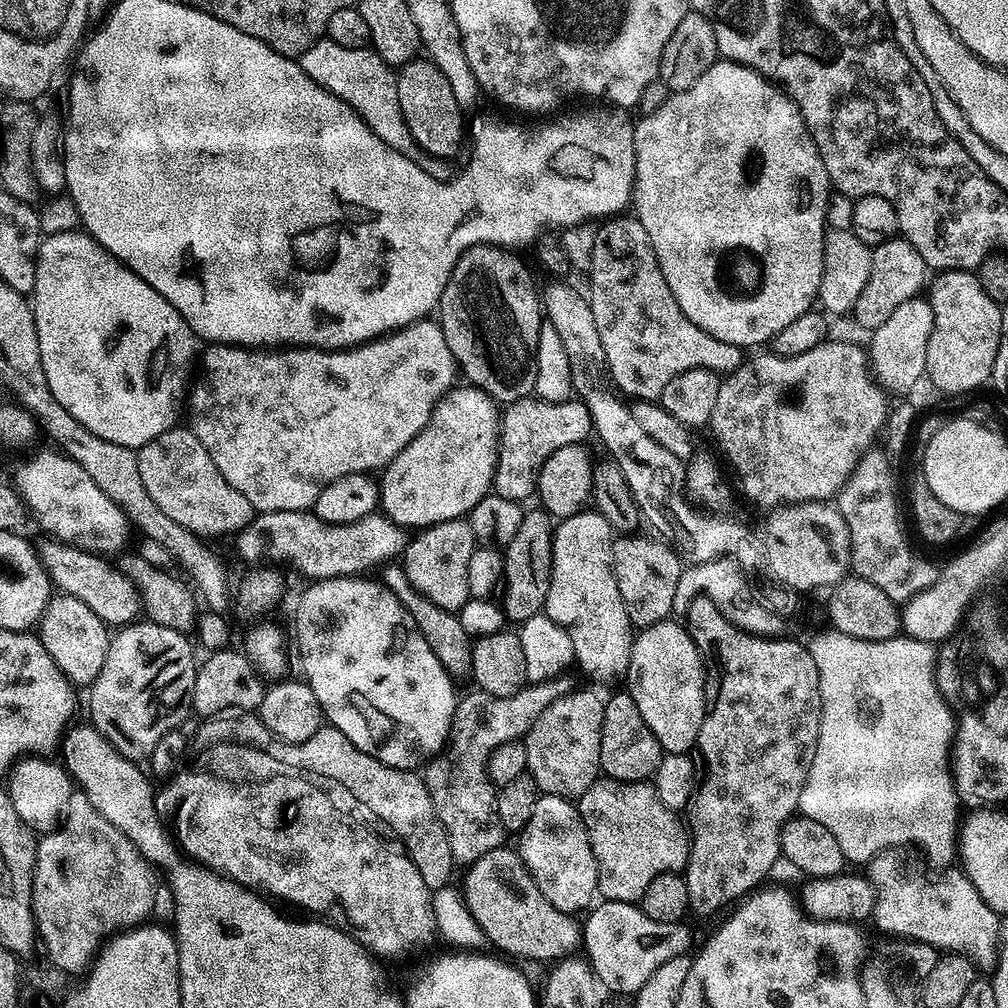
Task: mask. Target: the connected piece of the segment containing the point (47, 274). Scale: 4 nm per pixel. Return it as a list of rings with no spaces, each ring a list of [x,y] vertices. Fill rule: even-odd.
[[[73,230],[41,239],[30,303],[48,389],[66,414],[82,422],[98,438],[137,450],[158,438],[158,434],[177,427],[176,419],[181,419],[198,360],[198,337],[154,286],[114,258],[87,232]]]

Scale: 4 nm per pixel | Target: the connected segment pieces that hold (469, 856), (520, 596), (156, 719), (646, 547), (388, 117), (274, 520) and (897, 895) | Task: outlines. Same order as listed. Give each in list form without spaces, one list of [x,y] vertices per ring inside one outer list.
[[[555,679],[546,684],[528,684],[518,694],[506,698],[472,690],[469,696],[457,699],[446,750],[427,761],[422,772],[434,810],[450,838],[452,858],[457,865],[473,864],[482,854],[490,854],[490,850],[505,843],[506,833],[496,813],[497,789],[488,778],[488,755],[506,742],[527,736],[542,710],[564,695],[566,688],[560,683]]]
[[[543,510],[525,511],[522,522],[518,526],[518,534],[507,541],[503,549],[504,579],[502,581],[502,607],[509,621],[522,622],[531,616],[539,616],[544,610],[544,599],[550,590],[550,574],[552,573],[552,534],[553,517]]]
[[[133,622],[127,626],[121,627],[120,632],[111,637],[108,642],[108,649],[106,650],[106,662],[102,662],[102,670],[98,670],[98,678],[94,678],[94,682],[87,689],[88,692],[88,712],[92,715],[90,720],[91,727],[99,730],[102,735],[108,739],[109,742],[114,745],[115,748],[121,752],[128,760],[134,760],[137,762],[143,761],[144,759],[151,757],[154,746],[158,746],[158,738],[162,738],[173,730],[181,727],[180,723],[183,722],[187,716],[190,716],[192,712],[192,691],[194,690],[194,678],[196,677],[196,669],[198,667],[197,657],[192,657],[192,644],[193,641],[189,639],[185,633],[174,630],[173,628],[167,628],[161,624],[153,624],[151,622]]]
[[[620,534],[612,541],[612,569],[618,582],[618,594],[622,594],[622,602],[626,602],[626,614],[637,629],[649,628],[658,622],[669,619],[674,612],[674,590],[682,571],[682,560],[675,548],[663,539],[651,540],[641,534]]]
[[[321,38],[302,53],[298,62],[302,70],[306,70],[306,74],[318,82],[318,86],[330,90],[339,100],[349,104],[364,119],[366,126],[370,126],[370,130],[374,130],[374,134],[378,134],[378,138],[390,146],[390,150],[422,166],[430,178],[452,179],[454,168],[448,165],[451,163],[447,159],[422,150],[422,146],[414,142],[414,134],[410,134],[410,126],[406,126],[406,118],[402,118],[402,105],[398,103],[397,73],[375,50],[371,47],[346,50],[346,46],[338,46],[338,42]]]
[[[278,510],[259,513],[235,537],[234,543],[242,559],[252,560],[248,562],[261,561],[262,556],[285,560],[300,568],[302,575],[309,576],[309,581],[315,582],[335,576],[358,576],[367,573],[367,568],[379,569],[395,561],[403,553],[406,532],[383,514],[358,518],[358,522],[331,524],[318,518],[312,510]]]
[[[893,846],[877,852],[866,865],[866,879],[876,892],[876,905],[872,911],[874,921],[882,931],[892,932],[888,934],[893,937],[916,940],[948,954],[965,956],[981,973],[991,973],[1000,958],[1001,917],[986,903],[982,894],[978,894],[963,871],[956,870],[949,876],[931,876],[928,868],[929,861],[912,846]]]

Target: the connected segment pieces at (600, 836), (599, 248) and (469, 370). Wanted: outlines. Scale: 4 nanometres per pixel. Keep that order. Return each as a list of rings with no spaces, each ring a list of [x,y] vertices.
[[[601,778],[580,796],[578,807],[594,850],[598,892],[604,900],[636,904],[658,874],[683,873],[688,865],[690,833],[685,821],[658,798],[655,783]]]
[[[624,218],[609,219],[605,223],[608,225],[592,237],[592,292],[587,293],[588,304],[594,314],[594,326],[598,326],[598,338],[602,338],[604,363],[607,371],[612,371],[612,380],[617,384],[615,387],[621,393],[633,396],[633,401],[656,402],[666,382],[686,370],[708,368],[717,374],[727,374],[740,367],[741,349],[706,334],[702,326],[690,322],[690,318],[682,314],[682,306],[678,306],[674,294],[670,294],[670,286],[666,286],[666,278],[662,278],[656,256],[647,245],[648,236],[635,223],[627,224],[620,219]]]
[[[481,242],[473,248],[467,248],[458,258],[450,278],[440,295],[438,305],[438,323],[442,334],[446,338],[446,346],[450,346],[450,354],[455,358],[459,371],[465,376],[467,383],[474,388],[481,388],[487,396],[507,406],[520,400],[523,396],[533,395],[536,386],[536,374],[520,374],[526,370],[526,354],[518,338],[510,332],[516,324],[510,324],[512,310],[508,300],[500,294],[496,284],[496,274],[490,270],[490,306],[486,304],[470,304],[476,300],[478,294],[466,294],[468,288],[474,290],[474,270],[478,266],[484,268],[484,262],[492,260],[510,260],[507,247],[495,248],[495,243]]]

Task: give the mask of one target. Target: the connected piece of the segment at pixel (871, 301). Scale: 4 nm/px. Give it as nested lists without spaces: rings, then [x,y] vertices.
[[[897,238],[875,245],[872,248],[872,273],[862,294],[858,294],[854,309],[857,322],[867,330],[882,326],[882,322],[886,322],[886,318],[890,318],[890,314],[902,306],[902,302],[913,299],[919,293],[916,291],[924,284],[924,272],[926,265],[922,254],[914,250],[909,240]]]

